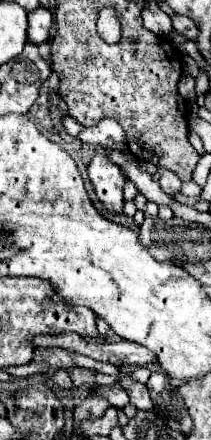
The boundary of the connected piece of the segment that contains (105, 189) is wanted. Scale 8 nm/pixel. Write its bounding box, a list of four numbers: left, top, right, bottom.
[88,147,126,213]

